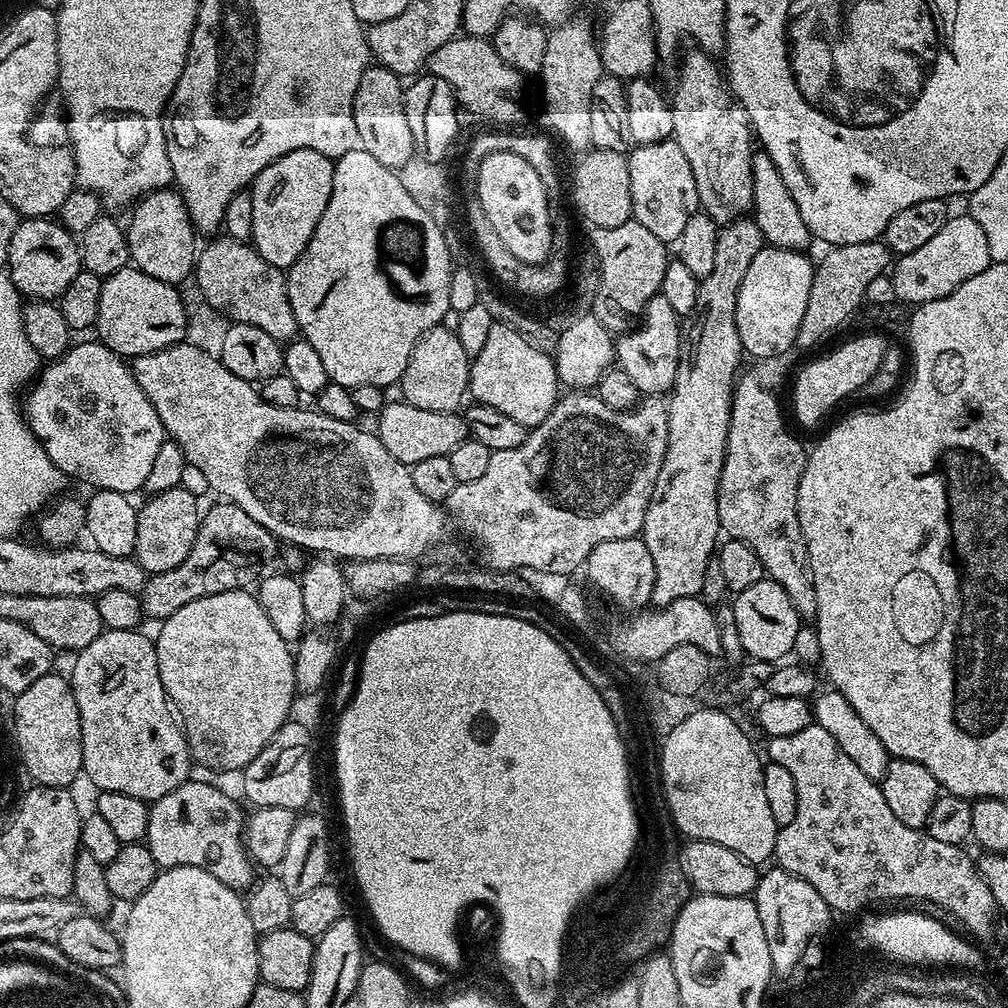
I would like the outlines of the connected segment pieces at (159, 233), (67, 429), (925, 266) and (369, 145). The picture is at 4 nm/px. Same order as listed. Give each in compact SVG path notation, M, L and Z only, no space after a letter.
M171 187L160 188L157 192L140 197L132 210L132 217L126 220L131 263L138 270L150 274L150 278L158 278L158 282L183 285L183 280L193 275L196 266L198 233L192 226L180 193Z
M92 340L85 344L73 343L59 360L45 363L39 369L31 385L32 393L26 396L26 419L46 454L50 454L50 462L54 462L65 477L72 479L73 476L84 484L93 484L91 487L96 490L105 488L125 494L139 493L159 447L166 441L166 433L158 418L158 410L154 410L150 398L142 394L142 386L138 386L131 367L114 352L96 352L98 344Z
M967 214L949 215L948 221L918 250L899 257L891 265L890 275L897 301L919 306L950 294L962 282L974 278L974 274L982 274L994 262L990 254L990 246L986 243L983 231Z
M369 66L358 82L352 103L354 126L358 126L359 147L364 148L366 154L374 154L382 166L393 170L406 167L412 156L414 160L416 152L416 143L410 134L410 122L406 122L404 113L404 90L401 77L385 68Z

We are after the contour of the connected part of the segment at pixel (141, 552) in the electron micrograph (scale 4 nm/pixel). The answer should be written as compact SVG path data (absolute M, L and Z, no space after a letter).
M182 487L162 490L149 495L143 505L139 505L136 513L138 531L134 537L132 556L145 573L155 574L174 570L190 554L190 546L194 546L194 538L198 538L198 526L202 515L201 501L190 490Z

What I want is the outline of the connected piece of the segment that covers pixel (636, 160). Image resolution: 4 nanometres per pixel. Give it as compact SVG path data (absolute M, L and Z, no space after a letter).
M671 138L653 144L635 145L627 153L630 166L630 194L632 195L632 219L637 220L654 238L671 245L679 241L686 222L700 208L698 186L694 186L694 170L682 154L682 146Z

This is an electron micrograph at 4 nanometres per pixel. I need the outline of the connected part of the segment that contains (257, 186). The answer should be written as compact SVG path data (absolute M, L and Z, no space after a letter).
M303 148L282 154L282 158L270 162L252 181L254 230L250 243L270 266L287 270L304 253L318 226L318 218L322 218L322 210L326 210L330 202L335 169L333 157Z

